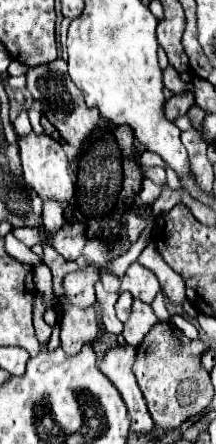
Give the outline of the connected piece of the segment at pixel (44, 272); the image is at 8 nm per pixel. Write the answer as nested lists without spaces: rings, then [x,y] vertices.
[[[40,264],[36,270],[34,270],[34,284],[36,288],[42,292],[45,303],[51,303],[53,299],[53,282],[52,274],[50,274],[50,268],[46,264]]]

